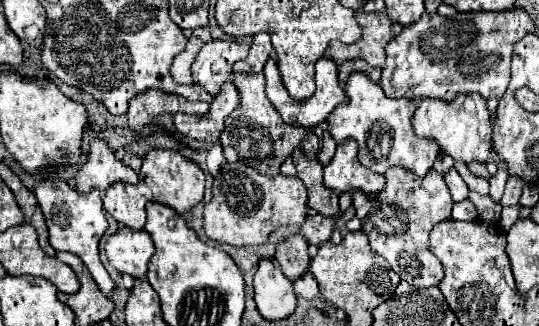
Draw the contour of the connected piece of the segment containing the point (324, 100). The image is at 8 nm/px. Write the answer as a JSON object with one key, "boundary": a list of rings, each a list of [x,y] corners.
{"boundary":[[[322,56],[316,62],[316,92],[308,100],[304,100],[304,102],[298,102],[292,96],[288,96],[288,90],[282,84],[282,78],[280,78],[280,72],[278,72],[278,64],[276,64],[274,58],[270,58],[266,62],[264,76],[266,76],[266,94],[268,94],[268,100],[274,104],[274,108],[282,114],[282,118],[288,124],[298,124],[298,126],[314,126],[314,124],[320,124],[322,120],[328,118],[328,114],[336,106],[340,106],[340,104],[346,102],[346,92],[344,92],[344,88],[338,82],[338,68],[336,68],[334,60],[328,58],[328,56]]]}

